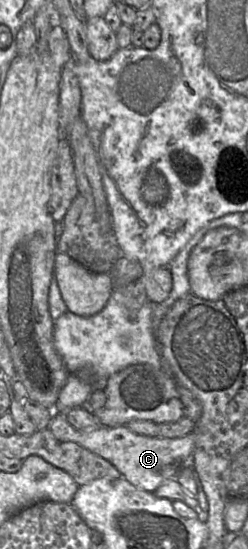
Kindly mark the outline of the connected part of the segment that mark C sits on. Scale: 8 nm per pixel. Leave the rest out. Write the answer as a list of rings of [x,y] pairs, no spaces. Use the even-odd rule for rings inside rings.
[[[55,412],[47,426],[63,442],[75,442],[92,453],[109,461],[123,478],[134,486],[154,492],[166,479],[175,478],[184,465],[191,465],[194,451],[193,431],[179,438],[150,437],[133,432],[127,426],[101,426],[91,431],[77,430],[70,425],[63,413]]]

